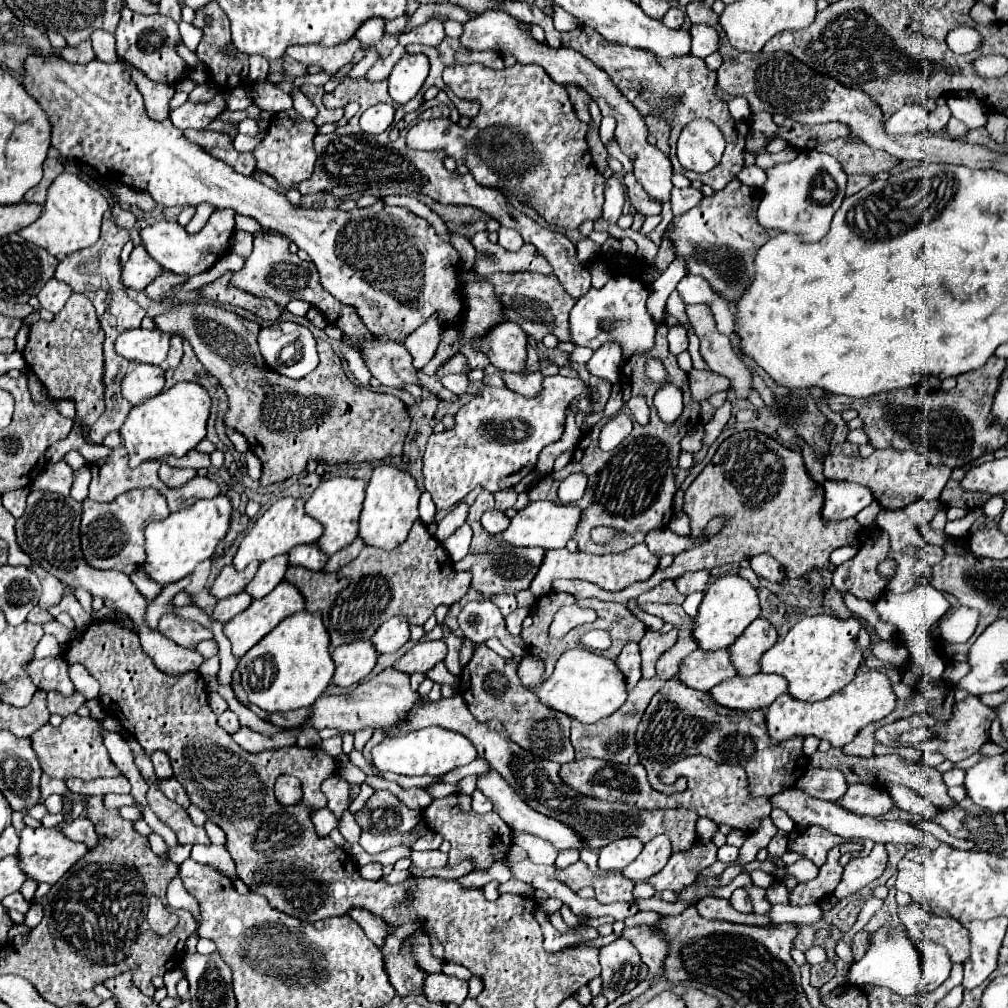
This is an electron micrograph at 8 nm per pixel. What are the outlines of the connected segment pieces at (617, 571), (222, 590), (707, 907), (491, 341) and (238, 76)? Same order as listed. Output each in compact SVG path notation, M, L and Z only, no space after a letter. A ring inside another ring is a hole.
M639 543L631 549L627 549L625 553L615 553L615 555L587 555L587 553L569 553L566 548L547 549L545 557L543 557L543 565L539 567L539 573L535 575L535 579L531 581L531 593L535 597L543 597L545 593L551 591L551 583L555 579L585 579L591 581L607 591L621 591L629 585L633 585L635 581L645 581L653 575L653 571L657 569L659 559L649 553L645 543Z
M257 561L251 563L251 565L249 565L247 569L243 569L243 571L235 571L233 565L223 567L223 571L219 573L219 577L215 579L215 583L213 583L213 587L211 587L211 593L213 593L217 599L223 599L223 597L241 593L241 591L247 587L247 583L255 577L257 569L259 569L259 563L257 563Z
M705 897L703 901L697 901L695 907L707 919L723 919L723 921L745 923L745 925L771 925L769 917L765 917L765 915L739 913L737 909L733 909L733 905L727 899Z
M501 321L501 325L489 329L483 337L473 341L475 349L483 351L491 365L503 371L521 371L525 363L527 337L517 323Z
M211 1L209 5L197 9L197 15L195 15L195 21L193 21L195 27L199 27L203 31L203 39L197 47L197 57L207 65L207 71L209 71L209 79L219 85L223 91L229 91L237 85L247 85L247 71L249 71L249 65L247 65L247 59L249 55L245 53L239 53L237 57L231 57L231 55L225 55L223 49L227 45L231 45L231 29L229 29L229 17L223 13L223 9ZM207 19L211 19L207 23Z

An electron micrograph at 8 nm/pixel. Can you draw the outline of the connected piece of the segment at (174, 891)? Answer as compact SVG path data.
M179 873L171 879L171 883L169 883L169 889L167 889L167 901L169 901L169 907L183 907L183 909L187 909L189 913L193 913L193 917L195 917L195 921L199 923L201 921L201 915L199 915L199 901L191 895L191 893L187 893L187 889L183 887L183 881L181 881L181 877L179 877Z

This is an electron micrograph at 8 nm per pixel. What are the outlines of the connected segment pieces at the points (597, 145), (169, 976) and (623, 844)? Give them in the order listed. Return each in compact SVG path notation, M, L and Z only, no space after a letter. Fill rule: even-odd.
M595 127L589 129L589 133L587 133L587 143L589 143L589 151L591 151L591 157L593 157L593 163L595 163L597 171L603 173L603 171L609 167L609 165L607 165L607 151L605 151L605 147L603 147L603 143L601 143Z
M180 969L167 971L164 974L163 979L169 997L178 997L176 985L182 977L184 977L184 973Z
M623 837L611 841L611 845L605 845L599 851L599 867L601 869L625 869L643 849L643 843L639 837Z

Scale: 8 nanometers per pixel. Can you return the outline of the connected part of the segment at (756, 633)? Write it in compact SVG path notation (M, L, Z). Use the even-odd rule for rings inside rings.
M759 617L755 619L743 633L743 637L739 637L739 641L735 641L735 645L731 645L731 661L737 669L737 675L743 677L751 677L755 673L759 673L759 661L761 655L771 649L777 643L777 631L775 627Z

